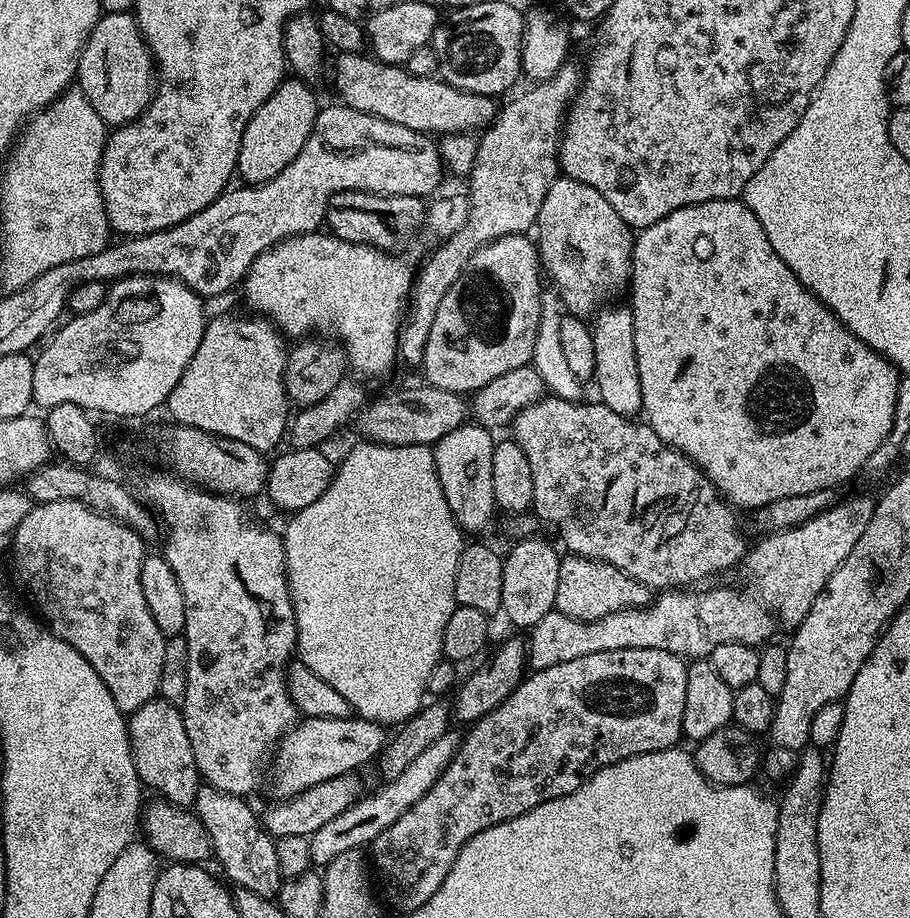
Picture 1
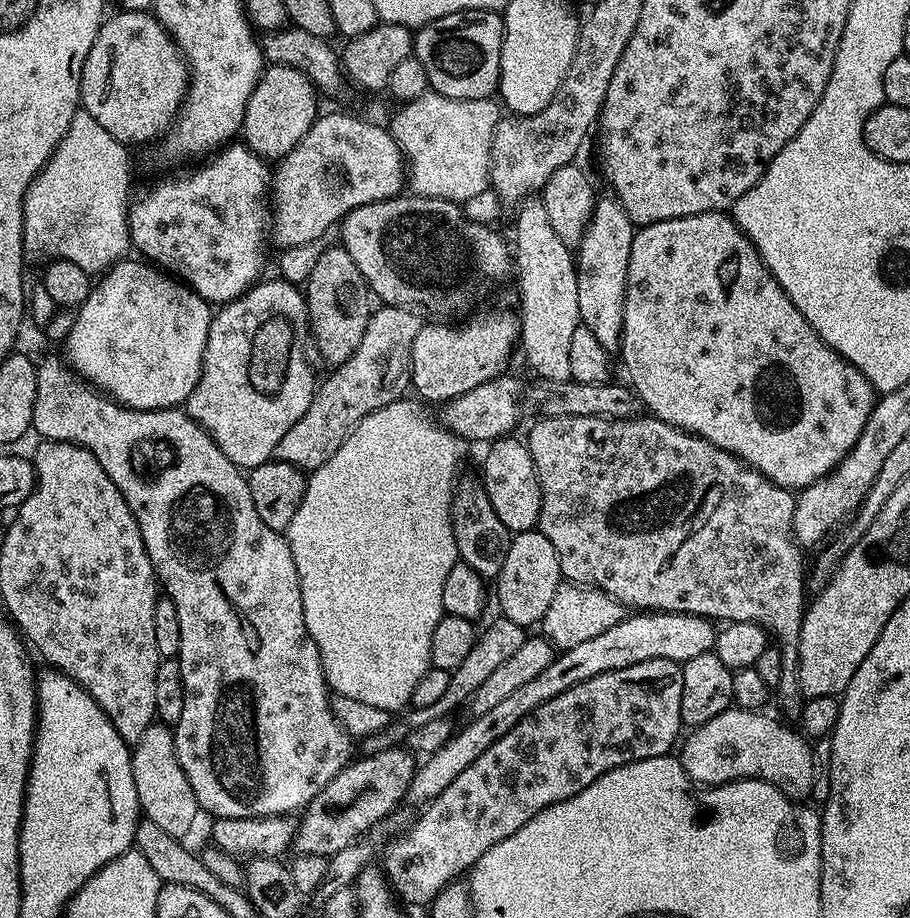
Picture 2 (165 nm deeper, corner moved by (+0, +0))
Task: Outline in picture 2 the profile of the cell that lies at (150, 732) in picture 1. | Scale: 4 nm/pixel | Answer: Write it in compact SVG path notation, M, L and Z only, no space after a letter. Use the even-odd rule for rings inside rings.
M153 722L131 749L131 754L134 790L140 799L143 819L154 822L154 826L166 830L166 834L184 838L196 820L198 805L194 790L178 762L173 729L167 724Z

